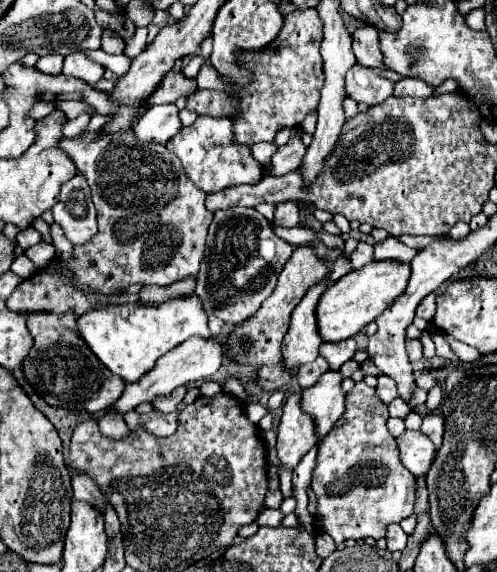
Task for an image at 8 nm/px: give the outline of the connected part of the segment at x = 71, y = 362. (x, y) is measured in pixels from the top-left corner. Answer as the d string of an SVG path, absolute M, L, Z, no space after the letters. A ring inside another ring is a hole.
M23 312L27 328L33 336L33 348L23 360L23 374L31 388L53 408L85 410L89 414L105 410L125 388L119 376L111 376L99 358L87 348L77 328L77 314L53 314L53 312Z

